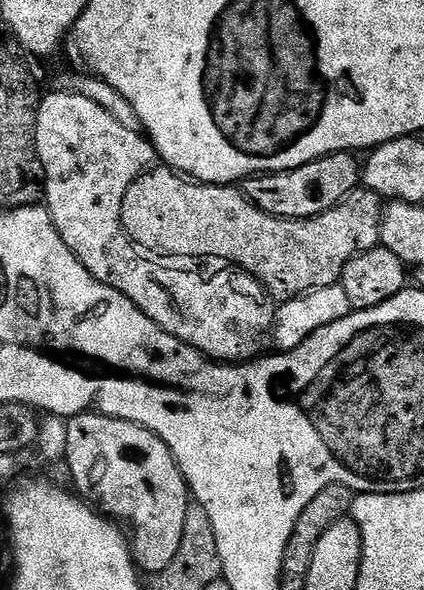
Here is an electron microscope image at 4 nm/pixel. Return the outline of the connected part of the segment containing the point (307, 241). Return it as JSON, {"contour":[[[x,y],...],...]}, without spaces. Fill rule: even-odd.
{"contour":[[[152,167],[141,173],[140,178],[130,187],[130,191],[126,191],[126,195],[122,199],[122,227],[124,228],[124,234],[131,239],[132,244],[143,250],[145,254],[155,255],[160,259],[168,259],[164,257],[217,257],[220,261],[229,261],[232,264],[229,266],[249,273],[255,281],[259,281],[264,286],[264,292],[269,297],[273,299],[281,297],[281,302],[288,303],[291,302],[292,298],[303,297],[305,293],[311,293],[314,289],[321,289],[322,287],[330,287],[337,284],[342,271],[346,267],[346,263],[350,263],[350,259],[354,259],[358,255],[362,255],[366,251],[377,248],[380,245],[380,224],[384,218],[385,202],[377,193],[369,189],[358,187],[350,195],[346,195],[346,199],[342,199],[342,203],[338,203],[334,208],[322,215],[291,221],[285,217],[275,217],[258,207],[254,207],[254,203],[247,201],[243,192],[232,185],[205,185],[201,182],[191,180],[167,167],[156,168]]]}

